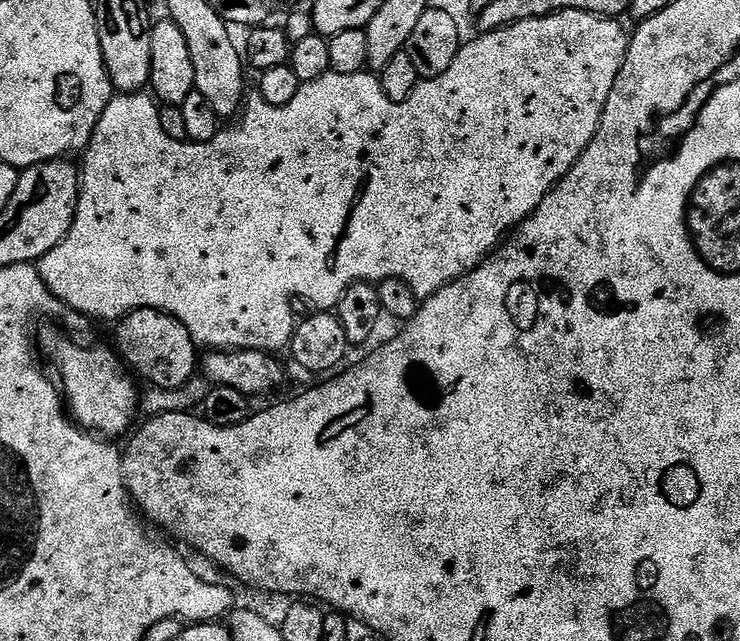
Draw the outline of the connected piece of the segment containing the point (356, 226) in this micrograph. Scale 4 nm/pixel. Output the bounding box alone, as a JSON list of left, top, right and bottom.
[38,10,630,350]

